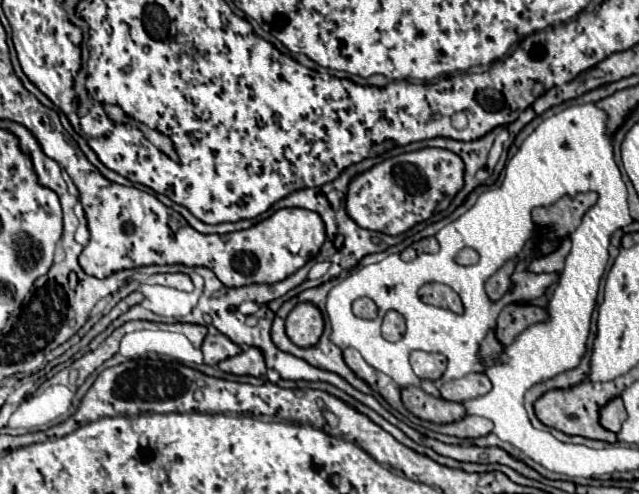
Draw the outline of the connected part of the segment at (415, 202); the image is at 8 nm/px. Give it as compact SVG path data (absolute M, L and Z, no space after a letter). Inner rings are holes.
M427 147L413 153L403 153L375 165L351 181L345 199L347 213L363 229L399 235L417 223L427 221L435 213L445 211L463 189L463 175L465 165L457 159L457 155L453 155L453 151Z

